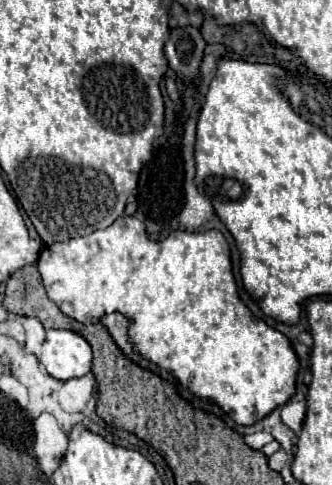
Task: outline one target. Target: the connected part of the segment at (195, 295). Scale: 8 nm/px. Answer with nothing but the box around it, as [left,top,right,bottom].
[37,216,299,426]

